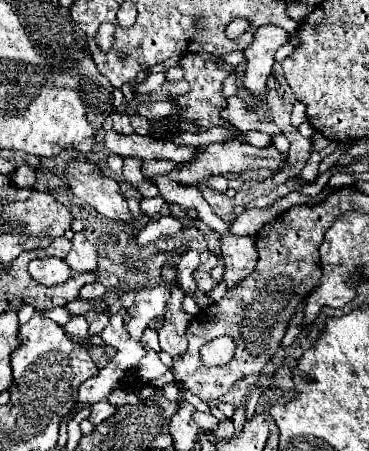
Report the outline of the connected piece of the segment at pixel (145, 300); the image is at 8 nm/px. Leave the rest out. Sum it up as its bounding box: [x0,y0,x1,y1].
[124,280,170,340]

